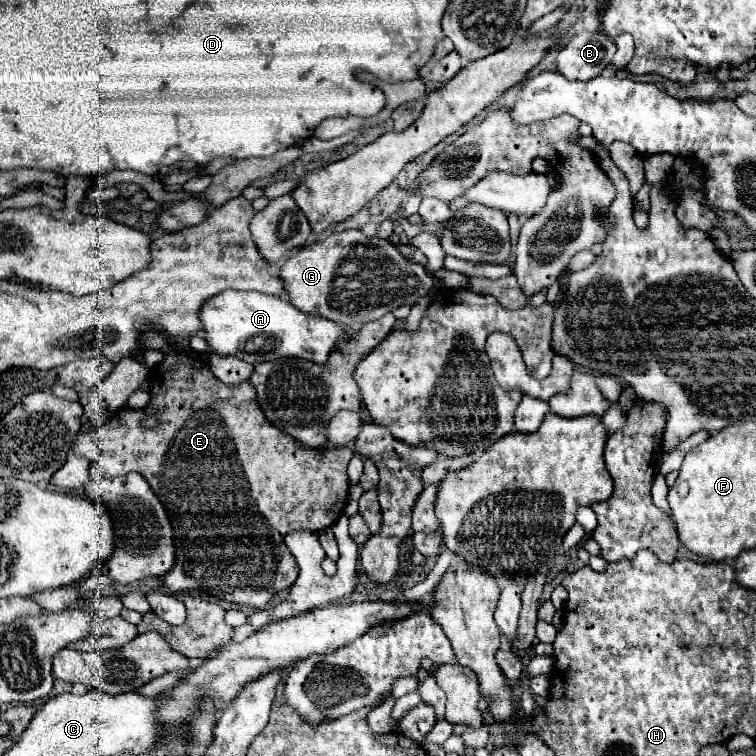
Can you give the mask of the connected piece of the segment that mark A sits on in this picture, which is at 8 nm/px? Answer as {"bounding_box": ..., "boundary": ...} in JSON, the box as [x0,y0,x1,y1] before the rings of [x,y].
{"bounding_box":[200,291,348,365],"boundary":[[[222,291],[210,297],[200,309],[200,321],[202,321],[202,337],[206,339],[212,353],[220,357],[238,357],[252,365],[262,361],[274,361],[280,357],[300,357],[314,363],[326,363],[338,337],[348,335],[334,321],[306,315],[298,311],[296,307],[292,307],[292,303],[284,297],[274,297],[274,295],[258,293],[258,291]]]}

